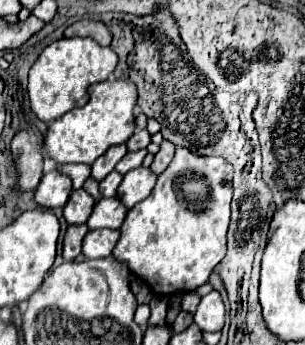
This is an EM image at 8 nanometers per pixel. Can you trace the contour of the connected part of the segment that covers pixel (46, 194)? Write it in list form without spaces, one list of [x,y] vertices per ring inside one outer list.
[[[50,171],[42,177],[38,189],[34,191],[34,199],[44,209],[56,209],[66,205],[70,191],[72,191],[72,181],[58,171]]]

